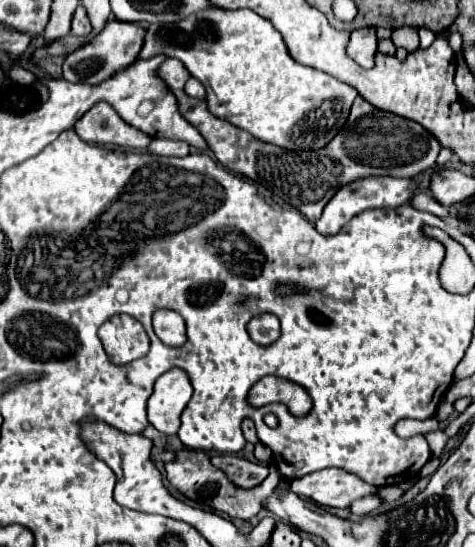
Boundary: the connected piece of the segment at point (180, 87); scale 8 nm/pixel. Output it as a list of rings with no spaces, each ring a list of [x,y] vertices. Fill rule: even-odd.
[[[168,59],[160,65],[158,75],[166,81],[176,95],[180,113],[190,121],[210,145],[216,159],[230,171],[242,173],[252,181],[262,183],[274,195],[290,203],[308,221],[316,223],[330,197],[346,183],[366,175],[392,175],[392,177],[416,177],[418,173],[434,167],[440,143],[418,123],[402,119],[400,115],[376,109],[364,99],[354,99],[348,123],[344,129],[320,151],[290,151],[272,143],[264,143],[252,137],[248,131],[234,127],[228,121],[214,117],[206,101],[192,99],[184,93],[184,83],[190,79],[188,69],[178,59]]]

